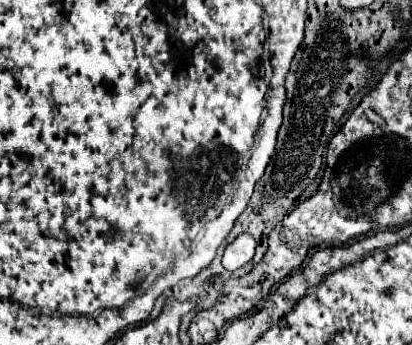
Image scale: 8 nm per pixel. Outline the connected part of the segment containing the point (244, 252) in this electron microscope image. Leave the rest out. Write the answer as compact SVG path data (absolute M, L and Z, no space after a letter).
M247 233L239 235L233 243L229 243L225 247L225 253L223 253L223 267L227 271L235 271L235 269L241 269L243 265L251 263L253 255L255 255L255 239Z

